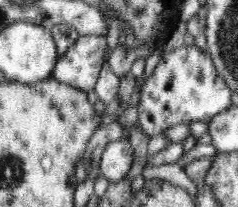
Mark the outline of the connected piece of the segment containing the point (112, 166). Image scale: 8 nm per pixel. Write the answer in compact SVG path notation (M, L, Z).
M126 138L111 141L100 155L100 172L109 183L125 179L133 163L133 146Z

